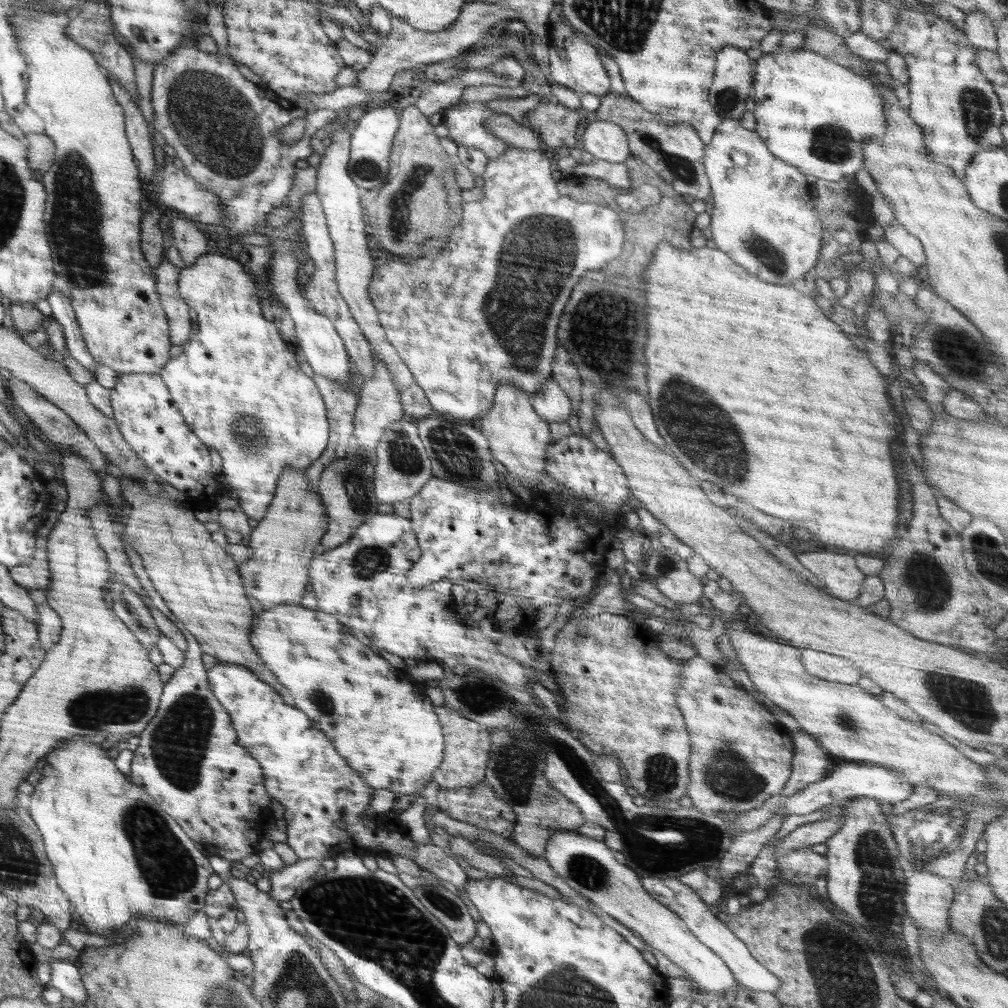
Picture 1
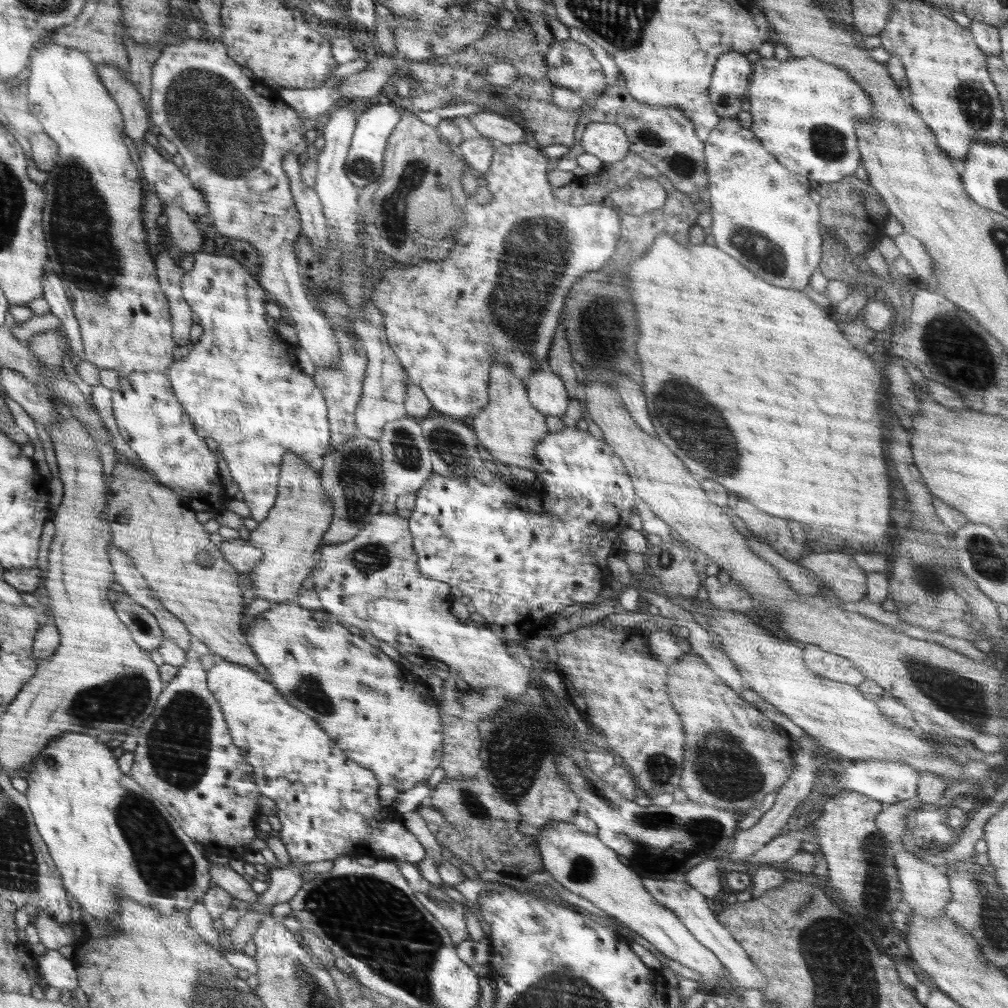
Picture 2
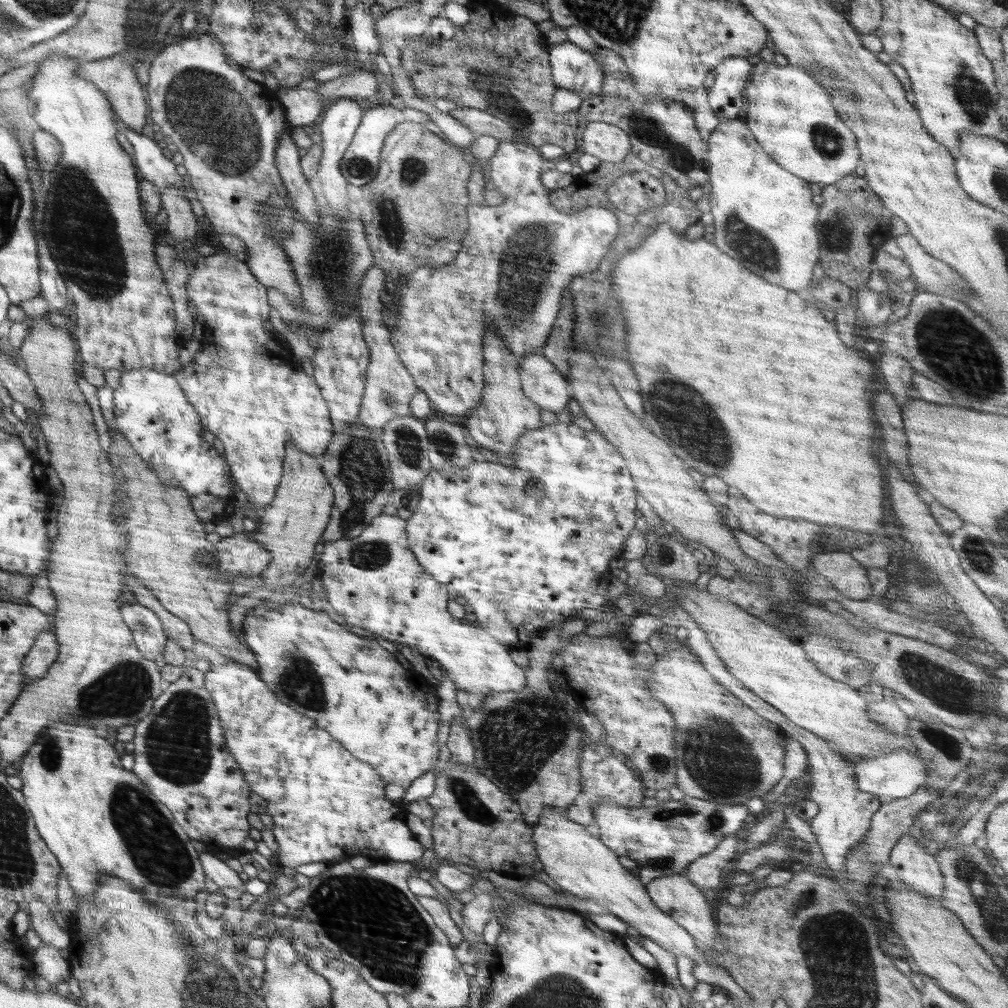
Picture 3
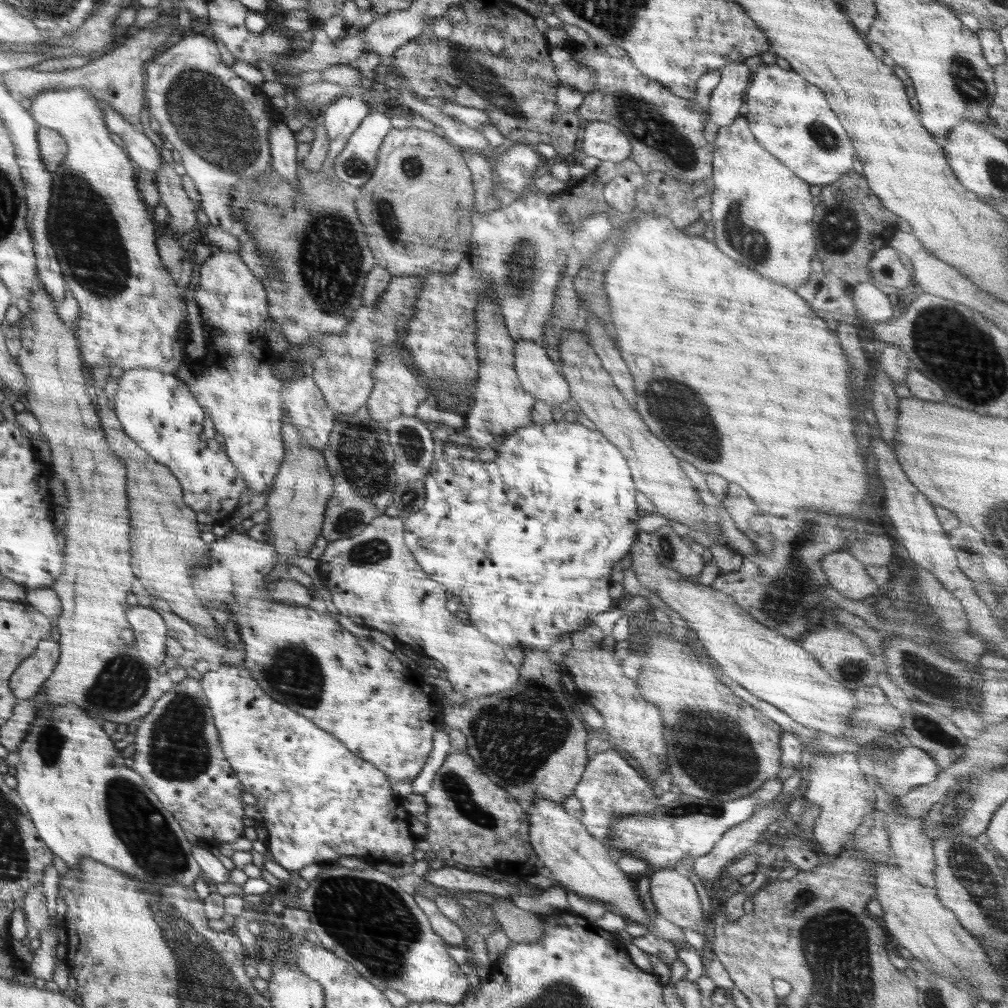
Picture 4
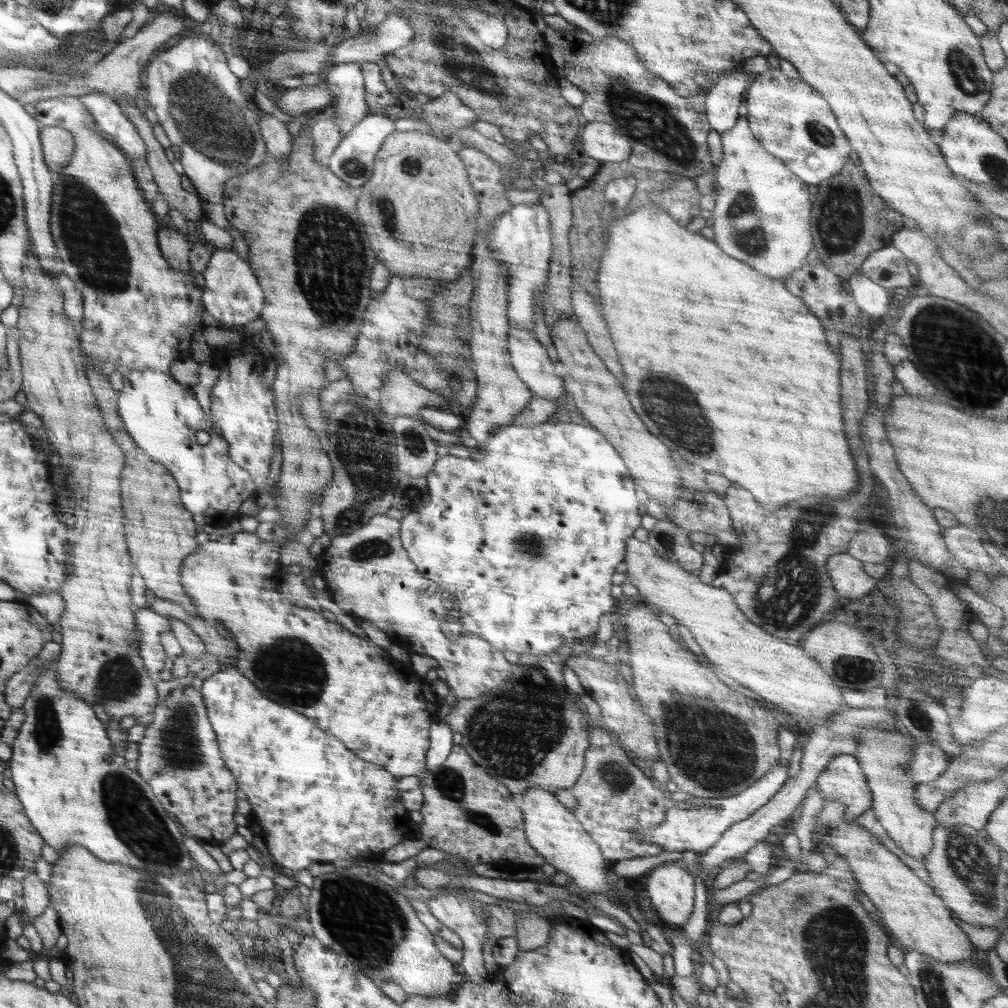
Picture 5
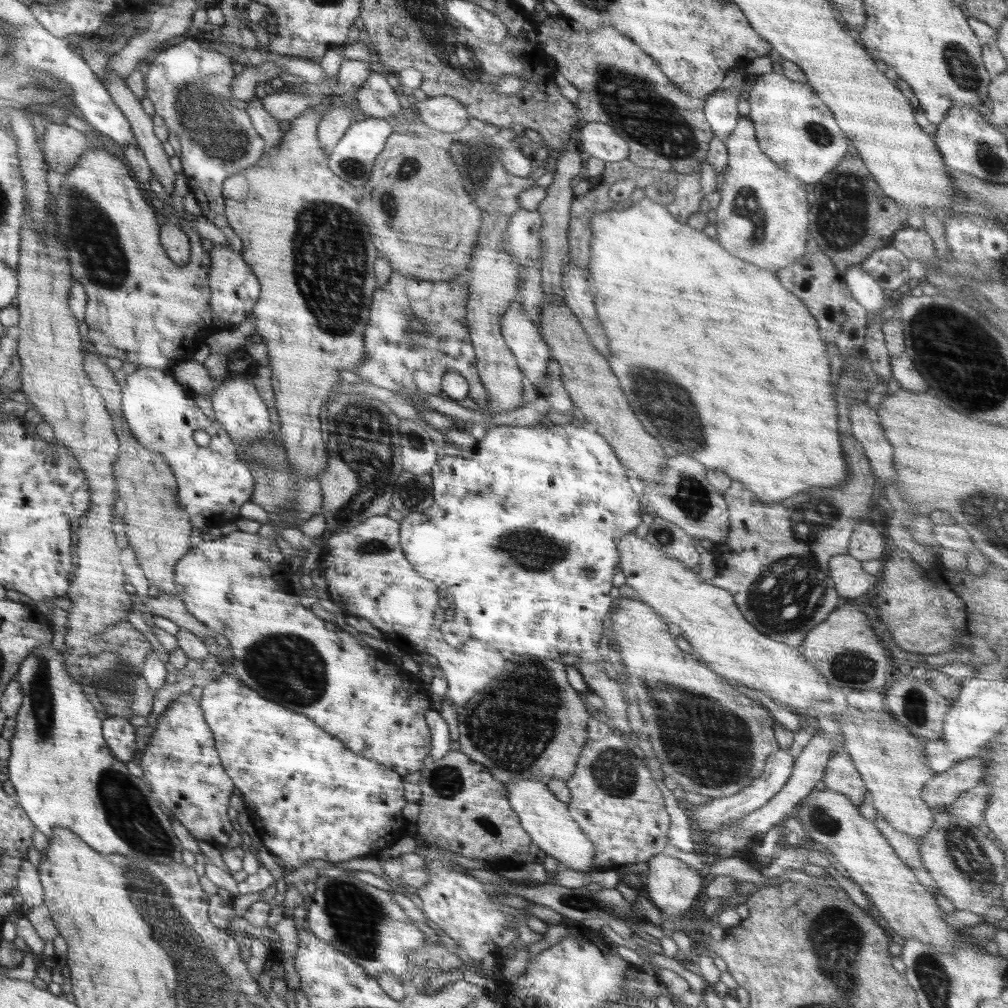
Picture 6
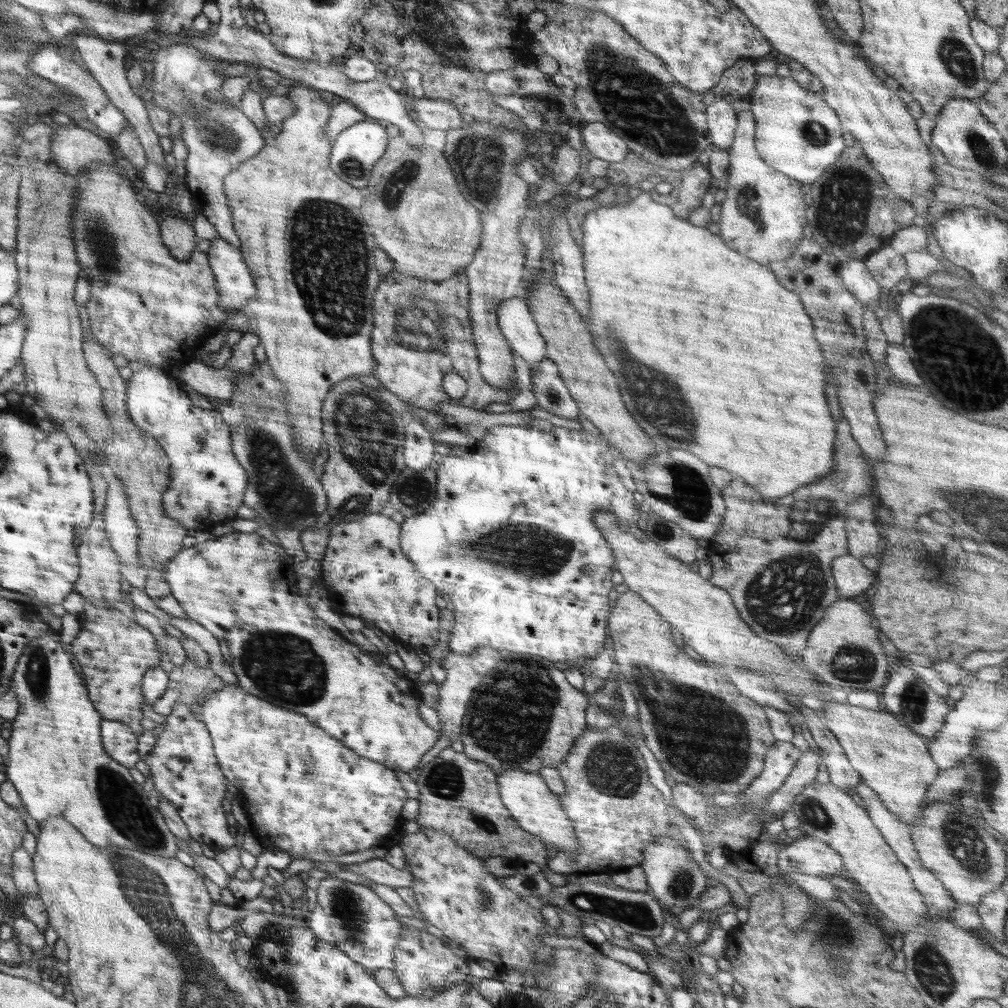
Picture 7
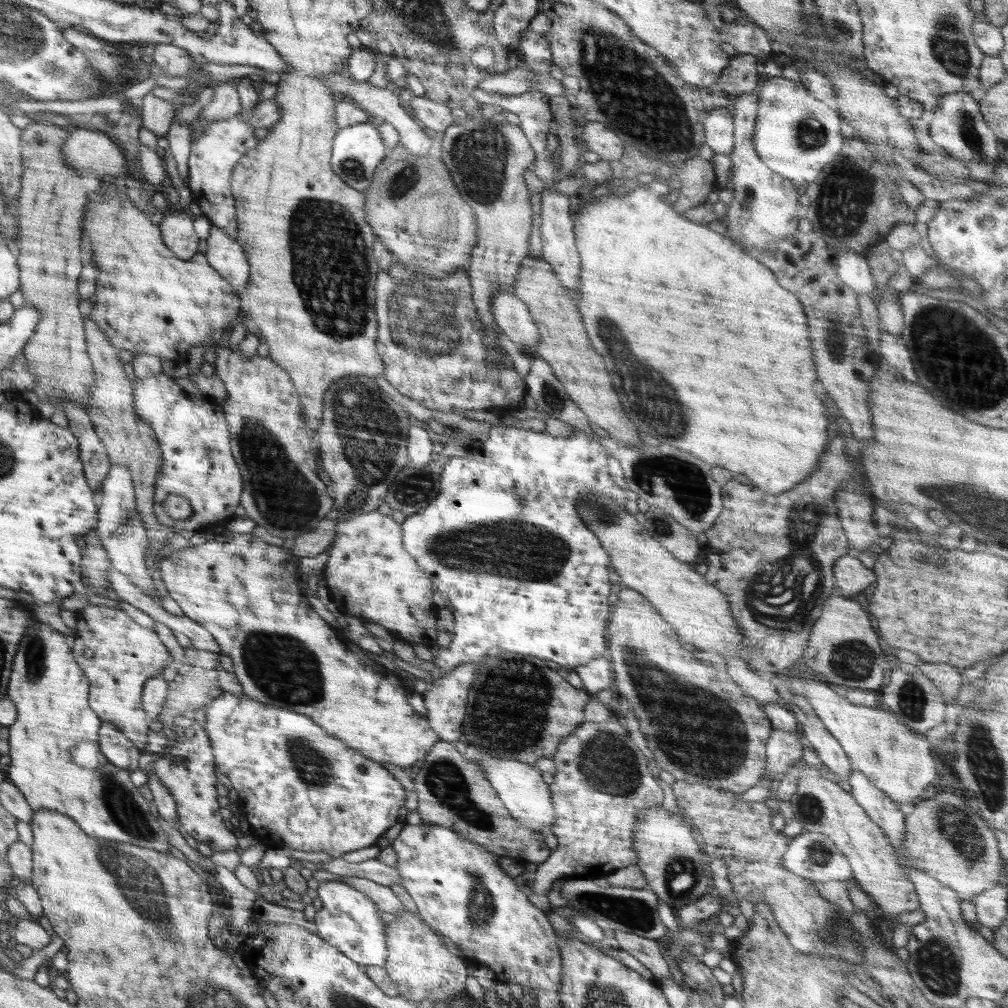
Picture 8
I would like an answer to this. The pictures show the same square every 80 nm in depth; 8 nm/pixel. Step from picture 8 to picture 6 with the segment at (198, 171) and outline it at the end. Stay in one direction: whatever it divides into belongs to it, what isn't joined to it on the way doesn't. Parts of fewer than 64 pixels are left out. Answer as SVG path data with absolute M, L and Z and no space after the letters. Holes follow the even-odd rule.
M186 40L178 45L173 45L169 47L164 52L160 52L152 65L150 66L150 72L148 72L148 78L145 81L146 95L153 102L154 110L156 114L159 114L164 119L164 124L166 128L172 133L174 133L179 142L181 143L181 164L182 170L185 176L187 177L187 186L189 187L190 193L196 197L198 204L201 206L201 211L206 218L215 224L227 238L227 245L230 246L232 250L241 252L243 249L243 242L241 238L232 230L231 225L228 224L226 215L225 215L225 198L222 196L222 187L223 182L233 174L242 173L245 168L251 167L259 158L262 153L265 152L266 143L265 141L256 133L256 130L253 128L253 125L250 119L247 117L246 112L242 109L234 107L230 103L231 96L231 82L234 80L236 74L231 68L231 61L233 57L226 56L218 50L212 50L210 47L202 47L201 43L198 43L196 40Z

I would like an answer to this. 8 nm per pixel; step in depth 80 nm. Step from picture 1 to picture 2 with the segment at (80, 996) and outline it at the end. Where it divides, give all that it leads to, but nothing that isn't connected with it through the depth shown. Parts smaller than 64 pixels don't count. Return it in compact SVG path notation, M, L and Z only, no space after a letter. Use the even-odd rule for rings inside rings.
M49 950L43 956L37 958L38 972L42 972L43 979L48 986L58 990L68 990L73 995L78 985L78 974L74 964L68 958L64 958L60 951Z

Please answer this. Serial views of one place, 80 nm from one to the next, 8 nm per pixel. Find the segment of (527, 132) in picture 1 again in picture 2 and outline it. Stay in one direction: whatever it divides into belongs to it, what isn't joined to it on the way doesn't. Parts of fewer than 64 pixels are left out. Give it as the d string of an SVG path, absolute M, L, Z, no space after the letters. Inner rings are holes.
M492 110L471 114L469 121L482 137L499 141L501 144L533 143L520 125Z

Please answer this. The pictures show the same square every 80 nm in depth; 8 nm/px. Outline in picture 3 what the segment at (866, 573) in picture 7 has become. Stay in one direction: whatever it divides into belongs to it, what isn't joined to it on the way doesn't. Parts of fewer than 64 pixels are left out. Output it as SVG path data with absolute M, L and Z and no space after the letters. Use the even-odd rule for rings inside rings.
M846 552L821 553L812 559L813 568L833 584L844 596L866 600L873 596L873 588L864 568Z

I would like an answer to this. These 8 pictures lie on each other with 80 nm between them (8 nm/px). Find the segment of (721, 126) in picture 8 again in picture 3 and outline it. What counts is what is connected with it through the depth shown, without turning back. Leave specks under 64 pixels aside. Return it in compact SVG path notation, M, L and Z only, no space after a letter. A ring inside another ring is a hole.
M730 57L714 70L716 79L708 90L707 103L719 122L734 120L746 101L745 88L754 68L746 58Z

